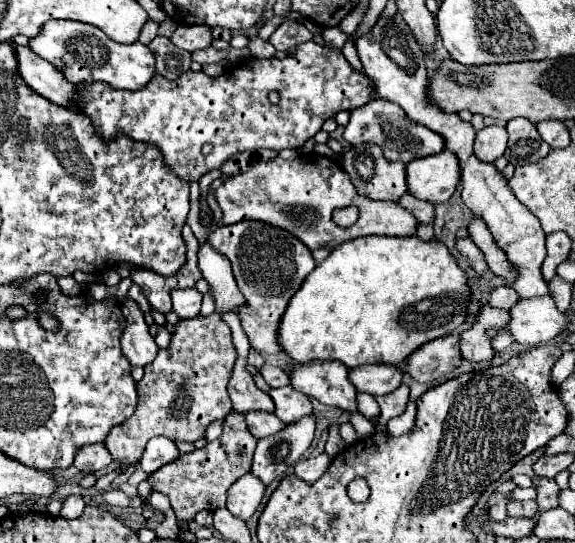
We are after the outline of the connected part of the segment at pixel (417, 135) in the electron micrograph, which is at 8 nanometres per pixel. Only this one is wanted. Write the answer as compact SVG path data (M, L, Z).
M375 98L367 106L357 108L355 112L351 112L351 120L345 126L343 138L353 146L365 144L365 142L375 142L383 148L387 160L399 160L399 162L405 162L405 164L415 160L415 158L425 158L425 156L437 154L445 146L443 138L439 134L431 132L423 124L415 124L415 122L407 120L403 108L399 108L397 104L393 104L389 100L383 100L383 98Z

